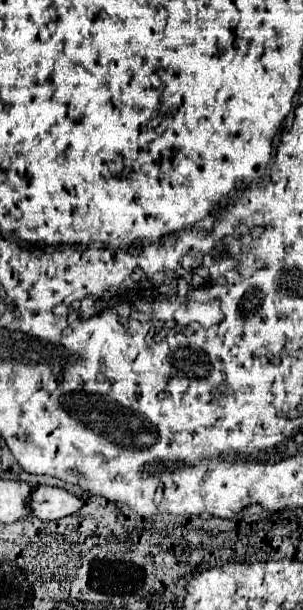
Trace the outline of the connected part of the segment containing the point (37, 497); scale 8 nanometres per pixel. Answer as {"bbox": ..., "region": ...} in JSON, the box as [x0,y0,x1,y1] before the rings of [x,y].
{"bbox":[28,487,82,521],"region":[[[36,487],[32,491],[32,501],[28,503],[30,513],[42,521],[54,521],[76,513],[82,501],[66,489],[58,487]]]}

